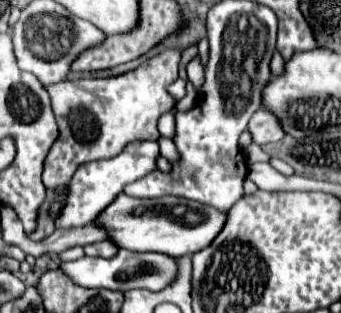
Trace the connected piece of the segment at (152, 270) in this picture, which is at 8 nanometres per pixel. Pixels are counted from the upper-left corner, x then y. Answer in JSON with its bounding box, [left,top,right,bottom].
[61,250,177,290]

